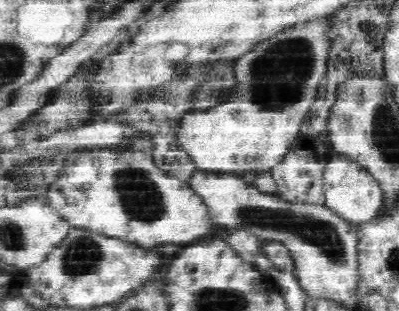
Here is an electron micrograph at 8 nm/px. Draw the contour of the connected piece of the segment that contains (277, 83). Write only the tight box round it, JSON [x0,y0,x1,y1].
[179,19,329,172]

